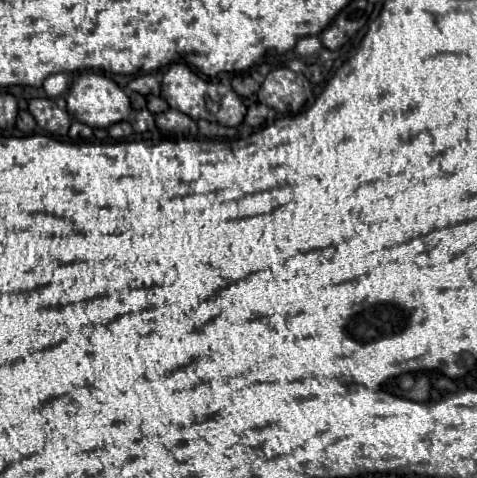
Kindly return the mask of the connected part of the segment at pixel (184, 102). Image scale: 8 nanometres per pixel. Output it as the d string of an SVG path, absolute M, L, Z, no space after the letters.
M172 64L168 72L162 78L162 98L170 104L170 108L184 112L192 120L208 120L218 122L222 126L238 126L244 120L246 106L242 104L240 96L232 88L224 88L222 84L210 82L200 78L196 72L192 72L186 64Z

